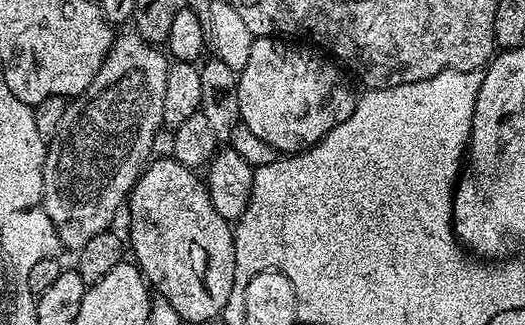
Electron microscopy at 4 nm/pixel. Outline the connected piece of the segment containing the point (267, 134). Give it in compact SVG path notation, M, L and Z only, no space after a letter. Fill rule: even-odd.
M273 36L258 37L253 42L249 62L245 62L245 66L237 73L241 123L252 137L255 135L261 143L275 147L276 153L279 154L294 154L304 151L305 146L316 144L329 128L340 126L345 118L349 118L353 107L353 95L351 96L350 86L343 81L344 73L335 72L334 67L336 68L336 65L314 47L284 42Z

